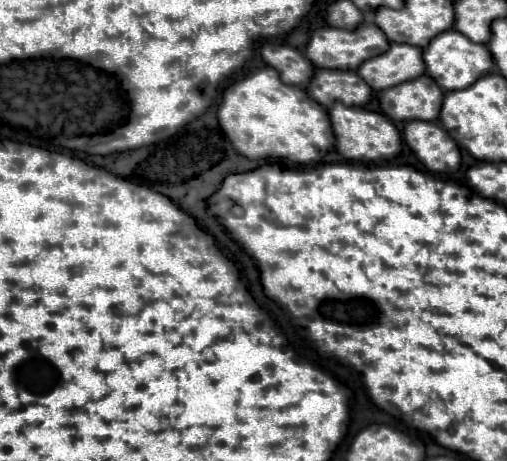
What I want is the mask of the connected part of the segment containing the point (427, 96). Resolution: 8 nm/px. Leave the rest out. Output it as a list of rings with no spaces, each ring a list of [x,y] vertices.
[[[429,75],[405,81],[379,93],[381,109],[393,121],[435,121],[443,107],[445,91]]]

